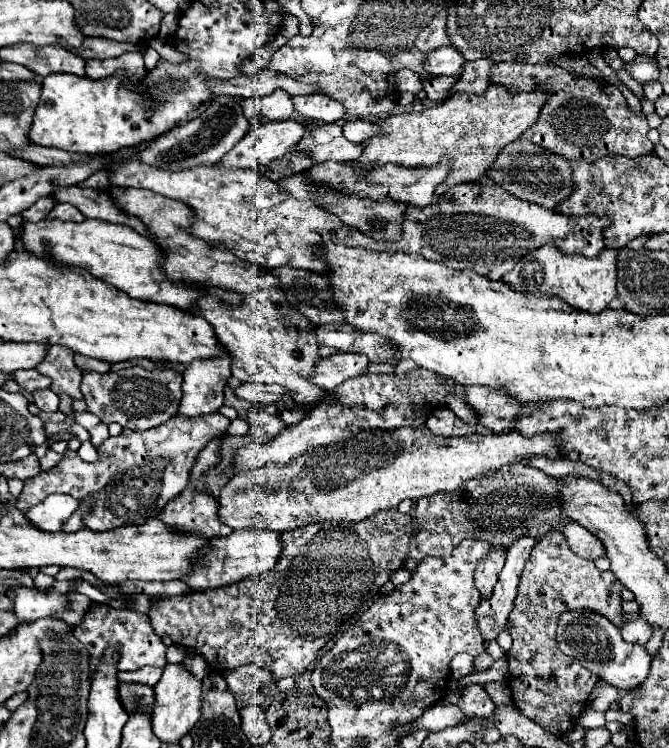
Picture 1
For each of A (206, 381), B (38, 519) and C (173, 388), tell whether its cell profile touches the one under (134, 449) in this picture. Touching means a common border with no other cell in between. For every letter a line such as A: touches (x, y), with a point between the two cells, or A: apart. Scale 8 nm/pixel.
A: touches (196, 416)
B: touches (49, 495)
C: touches (151, 427)

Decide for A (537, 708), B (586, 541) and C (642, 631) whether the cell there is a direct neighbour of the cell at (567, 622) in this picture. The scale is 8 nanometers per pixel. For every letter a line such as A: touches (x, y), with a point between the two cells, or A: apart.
A: touches (572, 656)
B: apart
C: touches (621, 636)

